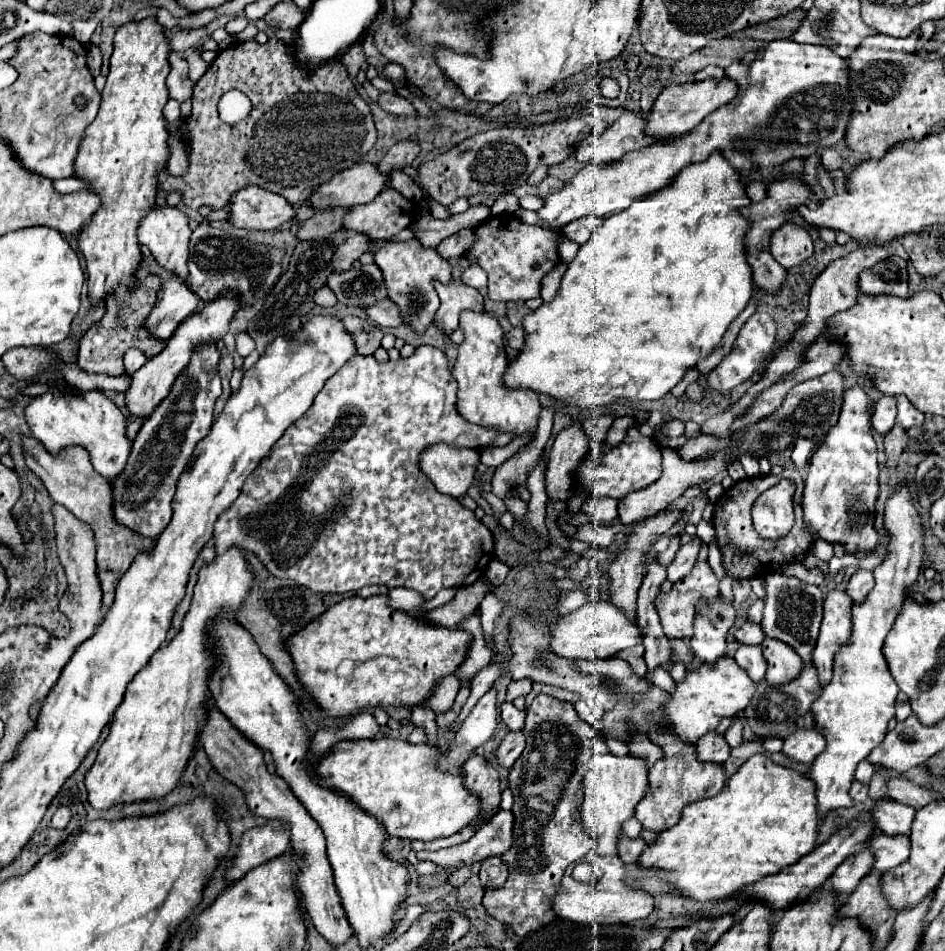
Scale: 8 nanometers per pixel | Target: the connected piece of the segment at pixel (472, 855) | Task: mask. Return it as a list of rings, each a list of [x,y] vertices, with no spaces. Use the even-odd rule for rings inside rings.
[[[499,809],[493,815],[493,819],[487,825],[483,825],[469,841],[435,853],[421,851],[417,853],[417,857],[431,859],[433,863],[443,867],[457,867],[463,861],[465,865],[469,865],[467,861],[481,861],[491,855],[503,855],[511,849],[511,843],[513,843],[513,835],[511,835],[513,819],[515,819],[513,811]]]

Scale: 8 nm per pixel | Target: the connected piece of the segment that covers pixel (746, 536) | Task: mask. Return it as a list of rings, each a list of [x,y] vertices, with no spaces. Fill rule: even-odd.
[[[765,475],[765,477],[747,477],[739,483],[735,483],[731,489],[727,489],[719,501],[715,503],[715,513],[713,513],[713,527],[715,527],[715,545],[721,551],[723,557],[723,569],[731,577],[731,581],[743,581],[743,579],[753,579],[759,575],[759,569],[753,567],[751,563],[751,547],[755,547],[755,531],[751,523],[751,509],[757,497],[773,487],[781,477],[779,475]]]

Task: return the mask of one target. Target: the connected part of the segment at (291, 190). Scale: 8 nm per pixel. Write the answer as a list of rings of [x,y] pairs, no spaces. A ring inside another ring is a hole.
[[[271,37],[263,45],[257,41],[235,41],[227,49],[223,49],[195,85],[193,113],[185,121],[185,127],[189,131],[189,173],[185,177],[171,177],[169,171],[161,171],[159,189],[181,191],[183,203],[193,209],[199,209],[201,205],[221,209],[231,201],[231,195],[235,195],[235,191],[241,191],[249,185],[259,185],[267,191],[279,191],[279,195],[299,207],[311,195],[311,191],[331,179],[331,175],[337,175],[339,171],[345,171],[347,167],[359,163],[377,139],[371,109],[355,91],[355,85],[351,83],[343,61],[331,59],[317,69],[303,67],[301,63],[297,63],[293,47],[277,37]],[[231,89],[243,91],[253,103],[249,117],[245,117],[237,125],[223,123],[217,111],[221,95]]]

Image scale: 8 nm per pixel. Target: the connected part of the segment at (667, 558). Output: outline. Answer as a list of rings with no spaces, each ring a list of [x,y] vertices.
[[[675,539],[667,551],[663,551],[663,553],[659,553],[659,555],[657,555],[657,563],[665,569],[665,567],[673,561],[673,555],[677,553],[677,549],[679,549],[679,539]]]

